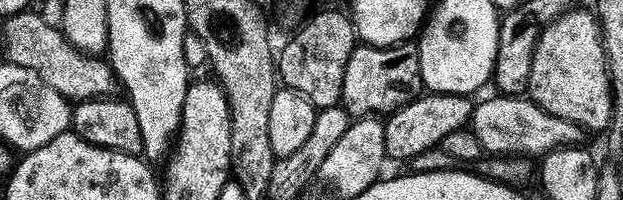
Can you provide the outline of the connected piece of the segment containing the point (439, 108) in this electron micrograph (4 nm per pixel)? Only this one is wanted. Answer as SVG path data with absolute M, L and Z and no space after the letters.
M423 92L415 101L408 102L385 118L384 143L387 158L409 163L414 156L441 146L451 131L465 129L474 116L475 102L464 94Z

